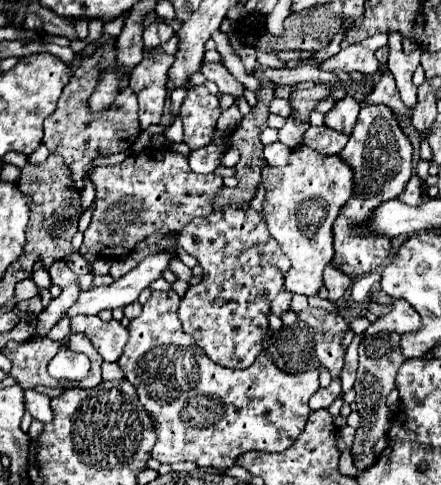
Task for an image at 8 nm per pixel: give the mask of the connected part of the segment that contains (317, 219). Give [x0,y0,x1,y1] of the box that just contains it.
[262,146,354,296]

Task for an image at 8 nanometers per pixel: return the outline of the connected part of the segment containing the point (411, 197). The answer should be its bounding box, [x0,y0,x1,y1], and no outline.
[400,176,424,206]

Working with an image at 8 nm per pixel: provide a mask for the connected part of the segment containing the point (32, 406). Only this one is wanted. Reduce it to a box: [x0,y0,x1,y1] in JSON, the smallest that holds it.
[24,390,52,424]

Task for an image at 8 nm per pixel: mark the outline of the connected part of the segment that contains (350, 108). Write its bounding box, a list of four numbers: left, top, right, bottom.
[326,96,360,136]

